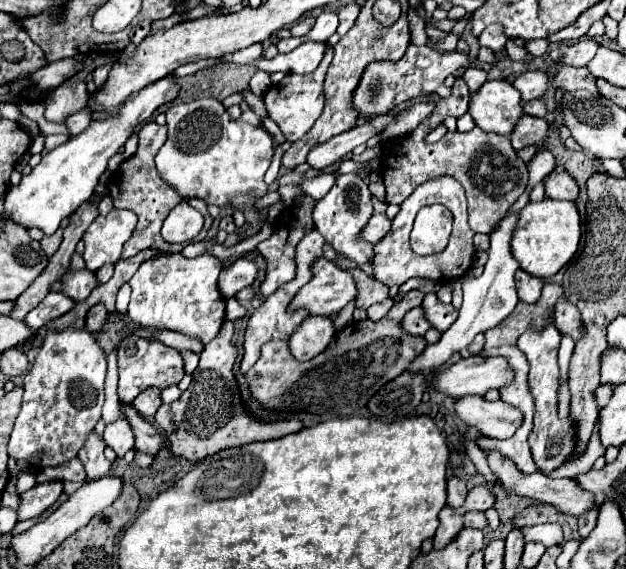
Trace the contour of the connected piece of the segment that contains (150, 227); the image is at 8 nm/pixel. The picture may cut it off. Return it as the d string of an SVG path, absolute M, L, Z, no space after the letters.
M153 120L147 122L141 130L139 130L139 148L137 148L137 154L127 158L119 168L117 172L113 172L111 180L109 180L109 186L107 186L107 192L109 196L113 198L113 204L115 208L127 208L127 210L133 210L137 216L139 216L139 224L133 232L133 236L129 238L129 242L125 244L125 252L123 252L123 258L131 258L135 256L139 250L145 250L145 248L157 248L157 250L163 250L163 252L177 252L177 250L183 250L190 242L184 243L169 243L163 242L159 230L161 230L161 224L165 220L165 216L169 214L169 210L173 206L177 206L181 202L179 194L173 192L173 188L169 188L169 184L159 176L157 168L155 168L155 154L159 152L159 148L165 144L167 140L167 126L159 126L155 124Z

